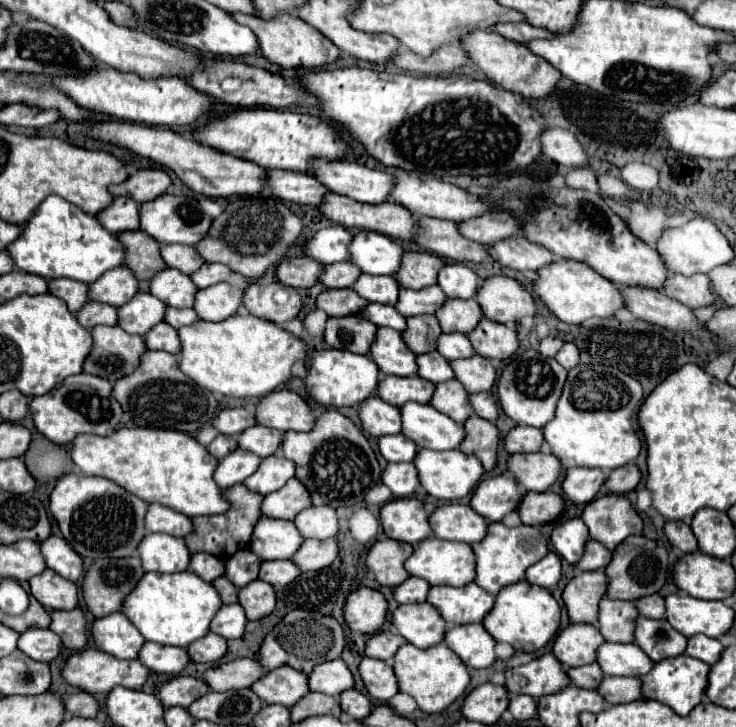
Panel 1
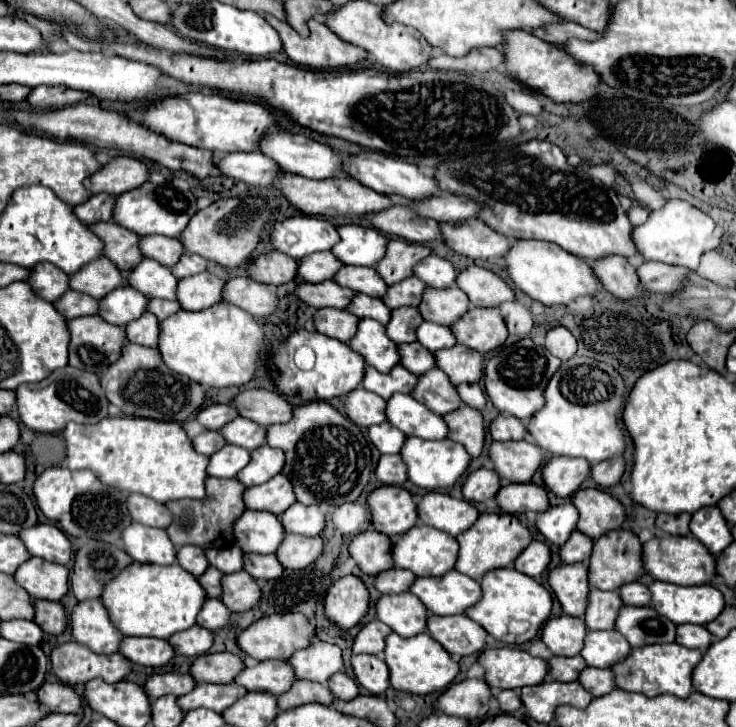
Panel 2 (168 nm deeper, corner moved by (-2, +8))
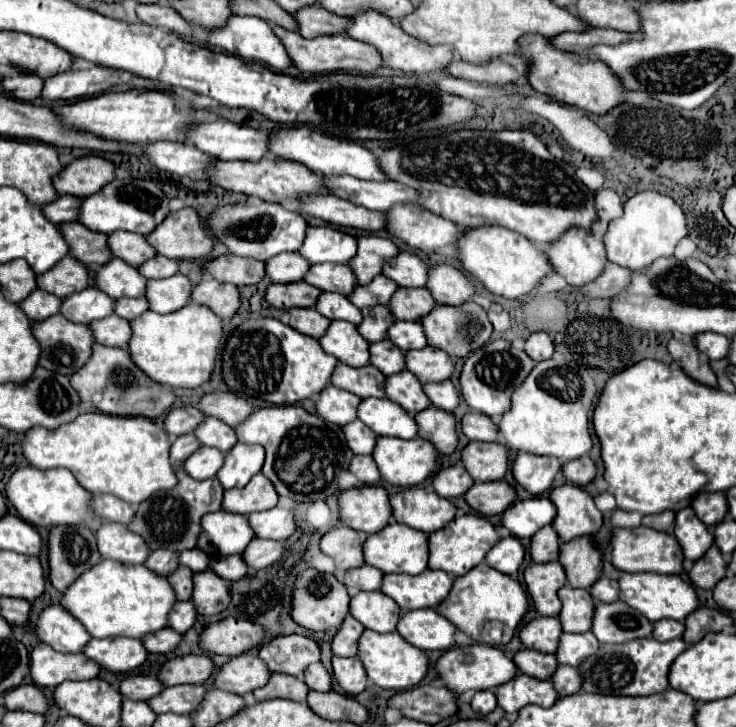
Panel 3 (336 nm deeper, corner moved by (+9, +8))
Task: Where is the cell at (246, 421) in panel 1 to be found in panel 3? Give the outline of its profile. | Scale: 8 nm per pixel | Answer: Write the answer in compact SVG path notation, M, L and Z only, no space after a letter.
M193 406L173 408L163 420L163 428L171 438L177 438L183 434L191 434L193 428L197 428L197 424L201 420L203 420L201 412L197 412L197 408L193 408Z

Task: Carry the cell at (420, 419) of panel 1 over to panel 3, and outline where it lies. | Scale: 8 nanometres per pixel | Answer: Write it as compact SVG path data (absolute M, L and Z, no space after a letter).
M387 398L361 400L357 408L357 418L379 436L397 436L397 438L417 436L413 416Z

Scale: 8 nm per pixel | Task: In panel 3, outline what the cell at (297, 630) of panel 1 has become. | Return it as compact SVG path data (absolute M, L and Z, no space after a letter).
M233 616L205 626L199 634L199 646L209 654L239 656L253 646L265 642L265 632L261 626Z

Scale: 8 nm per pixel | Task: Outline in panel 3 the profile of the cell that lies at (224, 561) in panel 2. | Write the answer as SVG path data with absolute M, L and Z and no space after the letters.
M199 548L185 550L185 552L179 552L179 564L191 568L193 572L203 572L209 568L209 556Z

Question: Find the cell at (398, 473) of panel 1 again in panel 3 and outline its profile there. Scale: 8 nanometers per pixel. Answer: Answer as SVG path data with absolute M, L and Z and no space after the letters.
M353 456L349 462L349 472L353 472L363 484L375 484L381 478L371 456Z

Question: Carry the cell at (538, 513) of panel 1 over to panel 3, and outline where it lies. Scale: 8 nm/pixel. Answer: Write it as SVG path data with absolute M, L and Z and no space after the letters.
M499 480L499 482L475 482L465 492L465 502L481 516L501 514L515 500L517 500L515 488L503 480Z

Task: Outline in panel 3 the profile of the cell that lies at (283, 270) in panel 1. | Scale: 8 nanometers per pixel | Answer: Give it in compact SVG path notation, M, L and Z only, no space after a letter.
M223 254L215 260L209 260L201 268L203 272L211 274L217 282L229 282L235 286L247 286L257 284L265 278L265 264L257 262L253 258L241 258L233 254Z

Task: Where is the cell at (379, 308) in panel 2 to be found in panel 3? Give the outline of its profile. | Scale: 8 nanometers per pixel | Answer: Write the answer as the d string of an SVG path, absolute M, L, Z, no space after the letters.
M321 292L317 302L315 302L315 310L329 320L347 320L347 322L353 322L353 324L361 322L361 310L355 308L349 302L349 298L343 296L343 294Z

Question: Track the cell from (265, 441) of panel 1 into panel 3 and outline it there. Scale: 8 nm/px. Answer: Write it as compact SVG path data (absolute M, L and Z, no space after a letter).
M205 418L193 432L197 440L205 446L219 448L221 452L229 452L233 444L237 444L237 436L233 436L233 428L227 424L221 424L217 418Z

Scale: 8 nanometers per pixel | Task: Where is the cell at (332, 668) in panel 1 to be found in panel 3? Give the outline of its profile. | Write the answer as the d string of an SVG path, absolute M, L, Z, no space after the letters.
M299 634L277 636L259 648L259 658L271 672L285 672L301 678L303 668L319 662L319 646L315 640Z

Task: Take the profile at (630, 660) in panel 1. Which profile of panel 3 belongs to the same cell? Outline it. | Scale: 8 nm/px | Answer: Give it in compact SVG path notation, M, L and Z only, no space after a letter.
M591 632L563 634L559 638L559 648L555 650L555 658L559 664L577 666L581 664L581 660L585 660L585 656L591 656L593 652L597 652L597 648L599 644L597 640L593 640Z

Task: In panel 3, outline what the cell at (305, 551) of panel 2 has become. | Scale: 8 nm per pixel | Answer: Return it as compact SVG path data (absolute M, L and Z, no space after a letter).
M253 540L253 544L247 544L245 552L241 554L241 558L245 560L245 564L251 570L261 570L267 568L269 564L273 564L275 560L279 560L285 552L283 542L275 542L275 540Z

